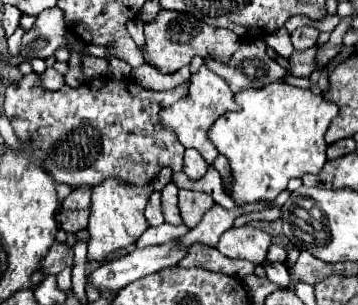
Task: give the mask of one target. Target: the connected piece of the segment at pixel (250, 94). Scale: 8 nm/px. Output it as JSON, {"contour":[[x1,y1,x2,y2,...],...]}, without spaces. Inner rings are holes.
{"contour":[[283,81,265,85,261,91,241,91,235,101,241,109,217,119,207,137,229,161,231,183,225,191,239,207,261,201,271,205,289,179,321,171,327,161,323,135,337,117,337,105,325,103,321,95,309,89,285,85]]}

